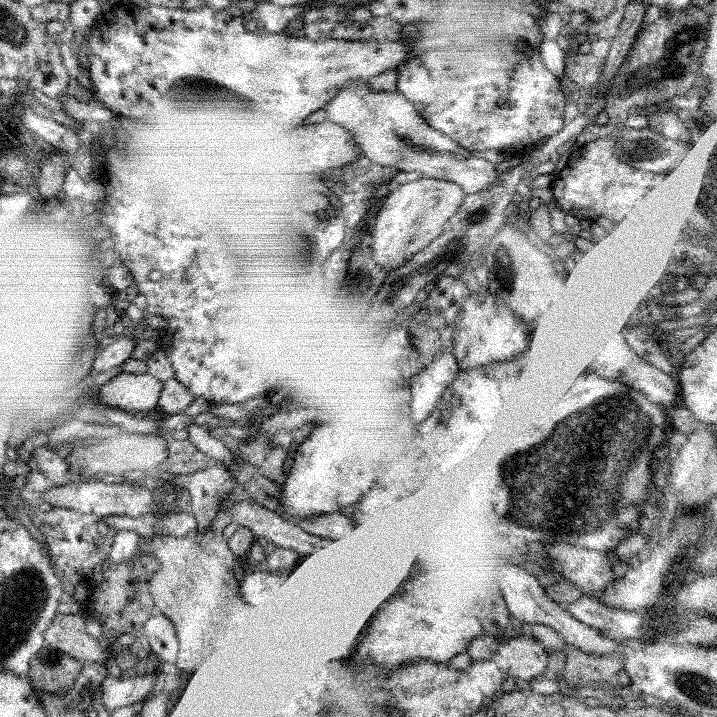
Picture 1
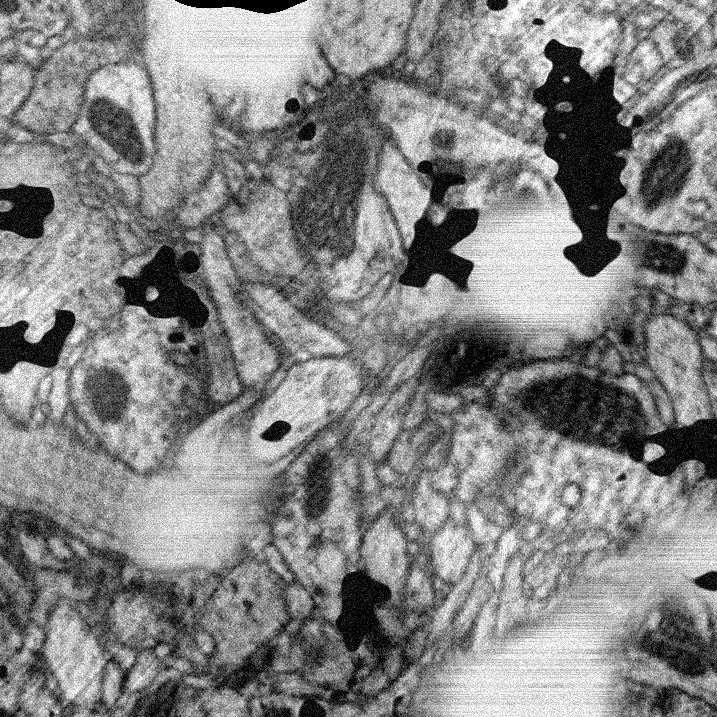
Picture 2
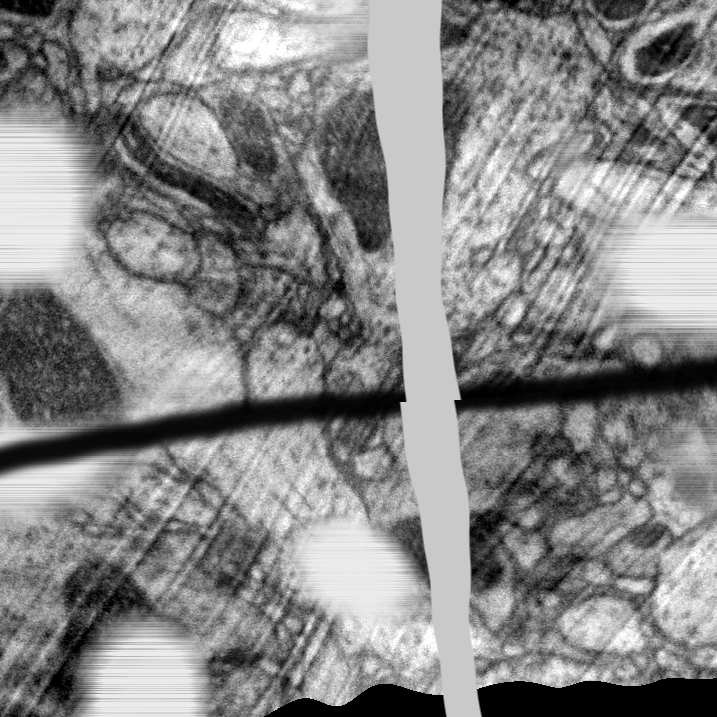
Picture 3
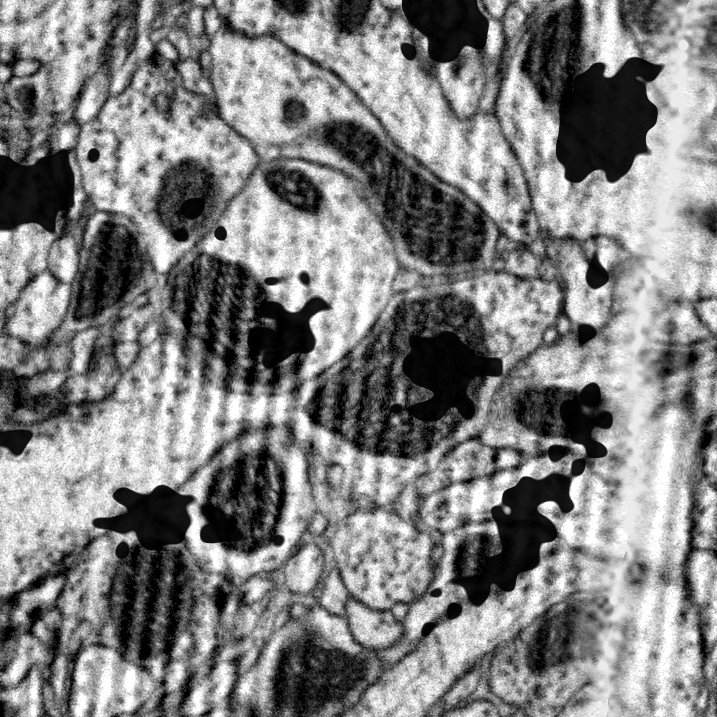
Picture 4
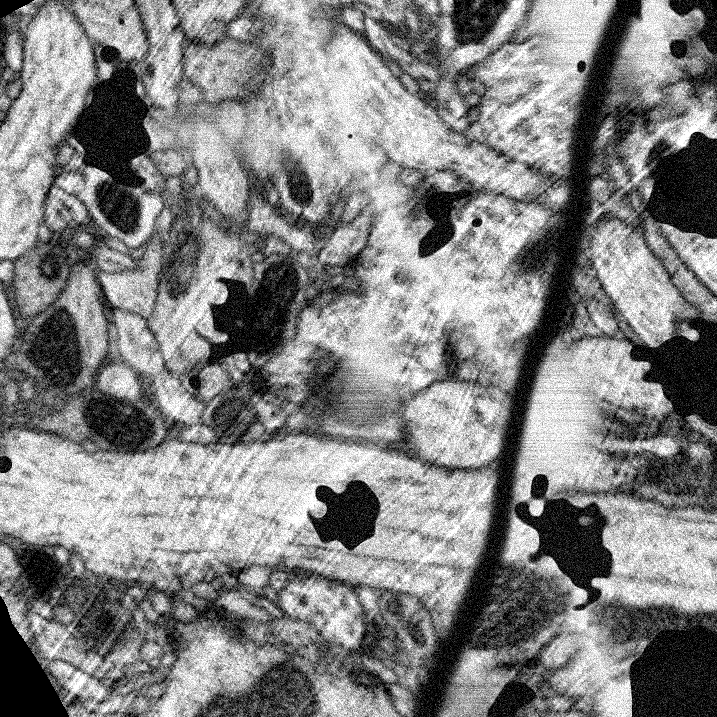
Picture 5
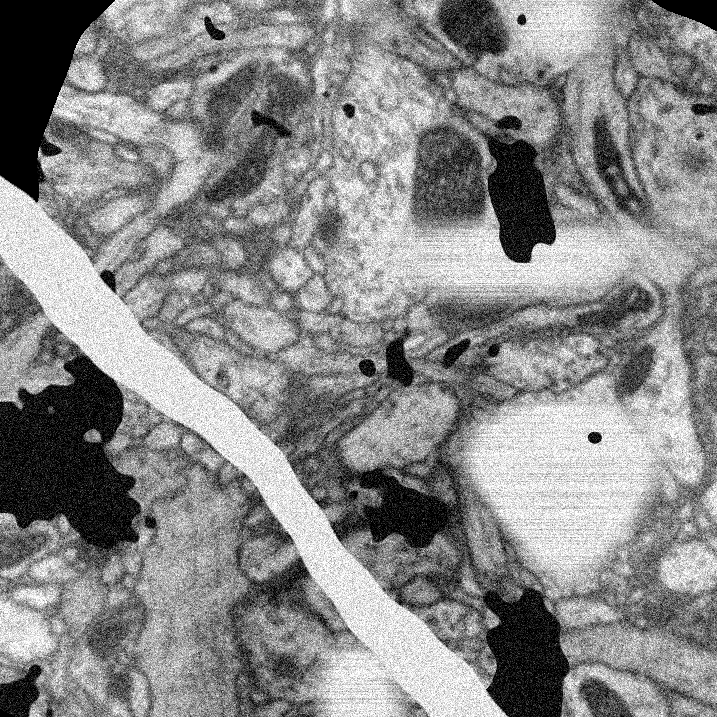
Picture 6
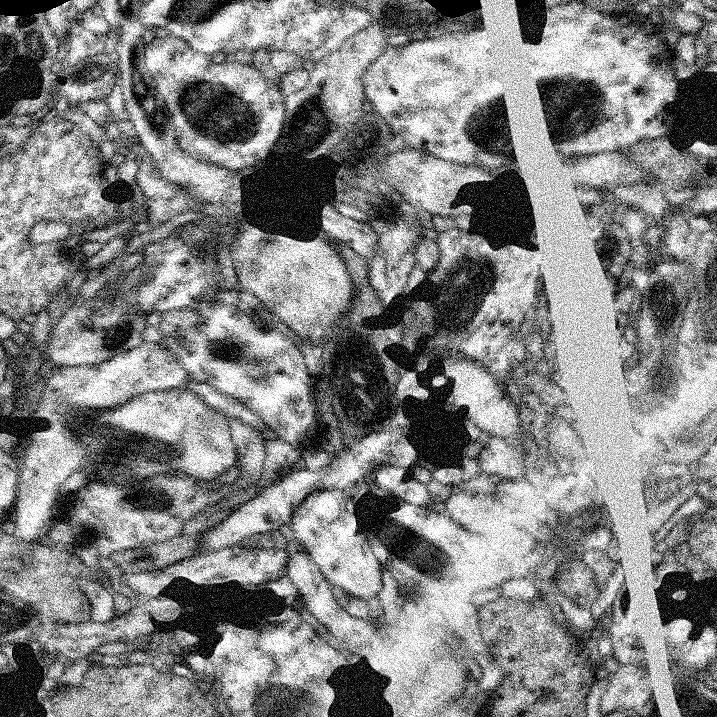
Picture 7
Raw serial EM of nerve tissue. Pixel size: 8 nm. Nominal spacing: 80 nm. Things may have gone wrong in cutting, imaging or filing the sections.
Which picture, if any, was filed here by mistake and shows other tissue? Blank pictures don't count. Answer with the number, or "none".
4

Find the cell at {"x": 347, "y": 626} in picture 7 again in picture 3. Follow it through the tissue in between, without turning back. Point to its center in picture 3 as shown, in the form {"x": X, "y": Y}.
{"x": 379, "y": 464}

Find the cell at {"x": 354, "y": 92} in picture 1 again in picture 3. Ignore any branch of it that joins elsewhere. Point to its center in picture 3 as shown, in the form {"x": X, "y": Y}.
{"x": 192, "y": 64}

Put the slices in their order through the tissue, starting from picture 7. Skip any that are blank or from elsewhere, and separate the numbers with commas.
7, 2, 6, 1, 3, 5

